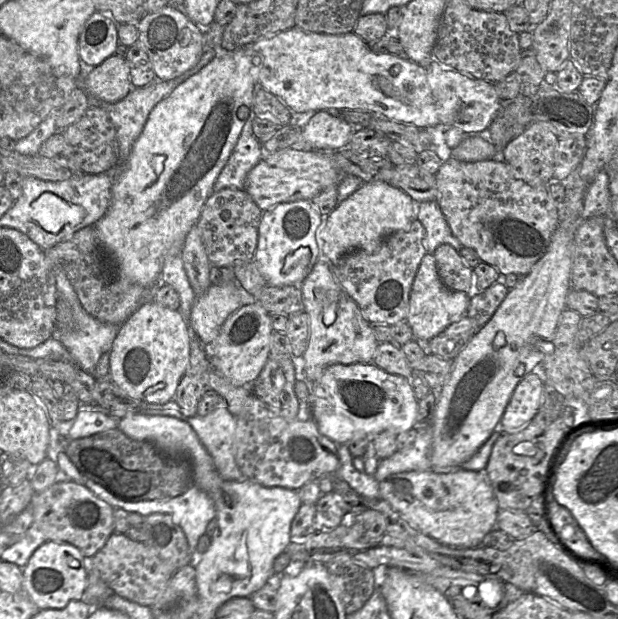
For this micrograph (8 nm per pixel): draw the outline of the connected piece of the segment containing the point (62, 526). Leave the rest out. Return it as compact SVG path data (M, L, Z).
M59 480L47 489L34 493L29 504L35 526L43 533L46 541L70 543L81 551L84 556L93 557L114 533L114 507L92 493L83 484L71 480Z

